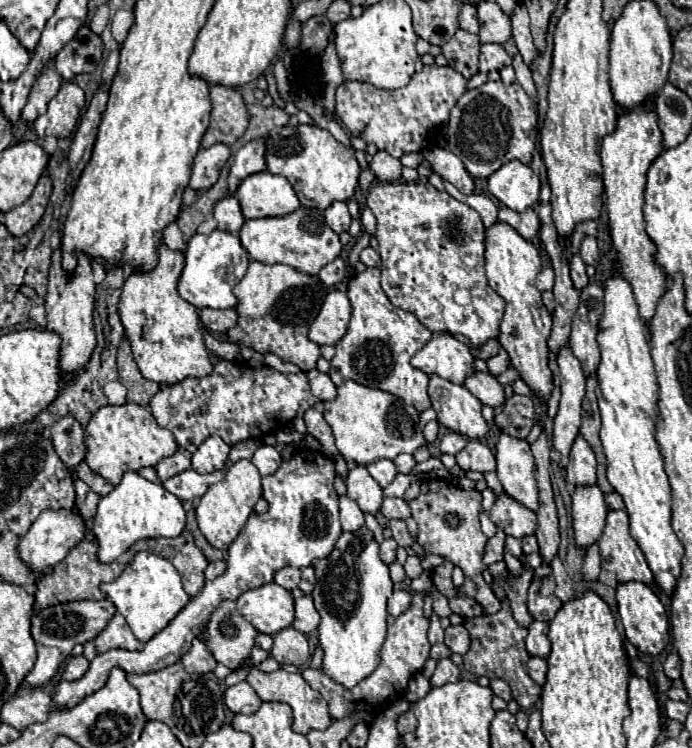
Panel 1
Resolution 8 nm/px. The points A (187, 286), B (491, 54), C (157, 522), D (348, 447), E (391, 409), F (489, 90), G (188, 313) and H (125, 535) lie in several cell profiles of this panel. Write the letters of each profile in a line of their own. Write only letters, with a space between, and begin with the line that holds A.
A
B
C H
D E
F
G

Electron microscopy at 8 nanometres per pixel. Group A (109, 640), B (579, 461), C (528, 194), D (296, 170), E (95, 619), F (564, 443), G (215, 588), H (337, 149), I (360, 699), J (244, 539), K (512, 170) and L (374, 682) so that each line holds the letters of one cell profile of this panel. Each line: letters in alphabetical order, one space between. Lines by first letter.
A
B
C K
D H
E
F
G J
I L

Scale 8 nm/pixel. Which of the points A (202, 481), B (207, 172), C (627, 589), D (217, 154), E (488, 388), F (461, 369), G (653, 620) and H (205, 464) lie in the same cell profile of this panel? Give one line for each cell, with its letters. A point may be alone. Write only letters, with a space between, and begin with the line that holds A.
A
B D
C G
E
F
H

